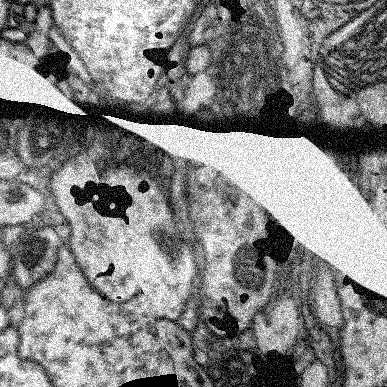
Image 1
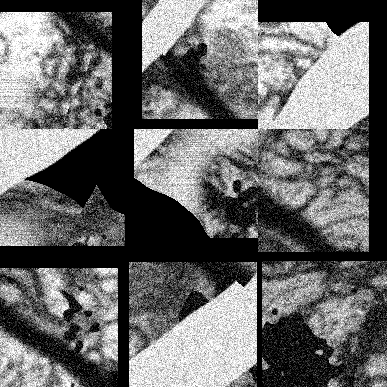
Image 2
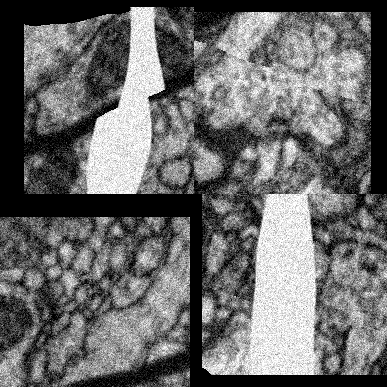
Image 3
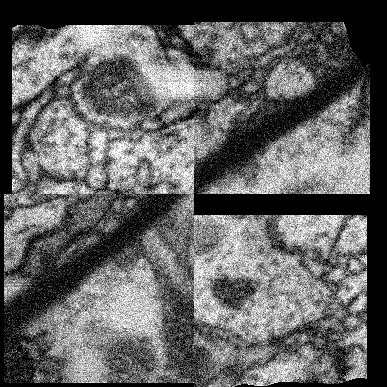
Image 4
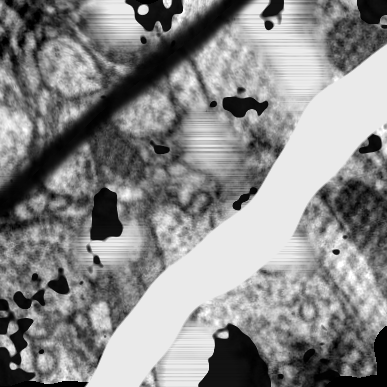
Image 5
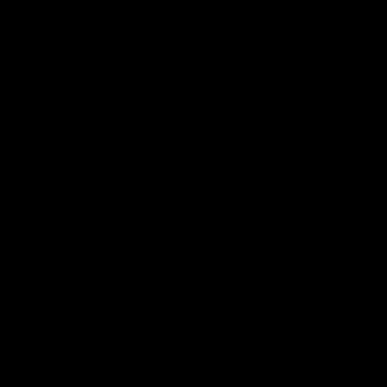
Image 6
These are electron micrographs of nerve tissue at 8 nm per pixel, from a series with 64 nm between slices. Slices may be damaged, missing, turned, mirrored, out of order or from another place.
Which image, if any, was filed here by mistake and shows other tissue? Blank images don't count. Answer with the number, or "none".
1

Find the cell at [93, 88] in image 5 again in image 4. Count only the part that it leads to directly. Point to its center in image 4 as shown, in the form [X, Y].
[289, 80]

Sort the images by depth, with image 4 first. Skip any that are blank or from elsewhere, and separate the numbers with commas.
4, 2, 3, 5

